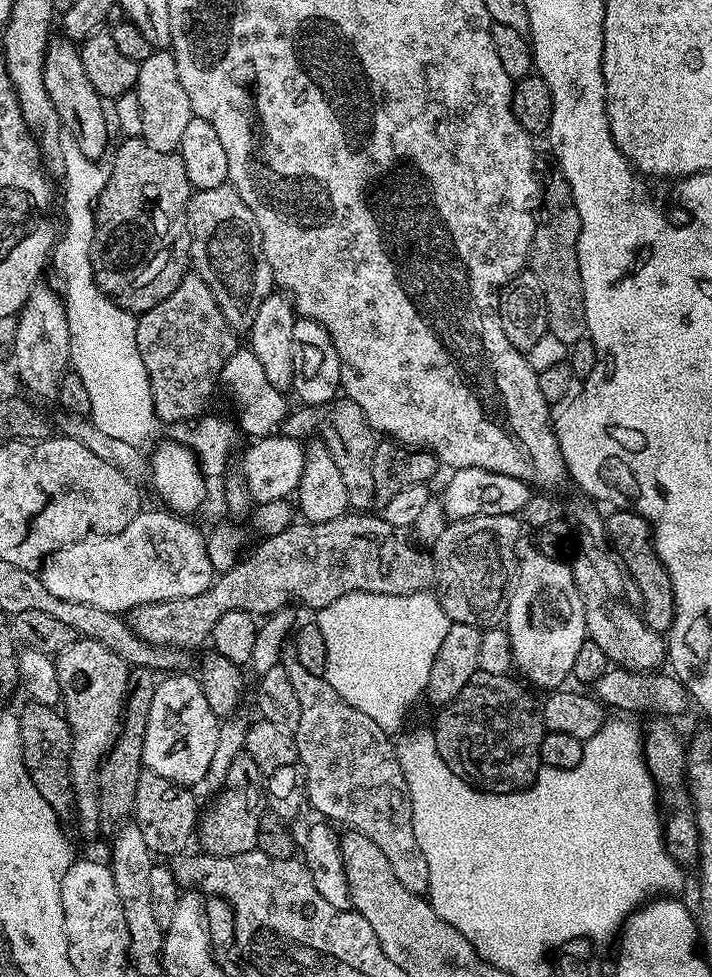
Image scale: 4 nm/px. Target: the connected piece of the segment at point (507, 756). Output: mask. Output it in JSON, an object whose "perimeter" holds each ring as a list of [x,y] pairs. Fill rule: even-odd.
{"perimeter":[[[478,670],[470,682],[458,690],[456,697],[439,709],[440,717],[434,725],[436,745],[438,754],[442,754],[442,762],[446,762],[454,774],[485,792],[520,792],[535,782],[542,767],[540,751],[546,729],[540,713],[541,705],[523,688],[525,685],[519,679],[512,679],[511,675],[499,676]]]}

